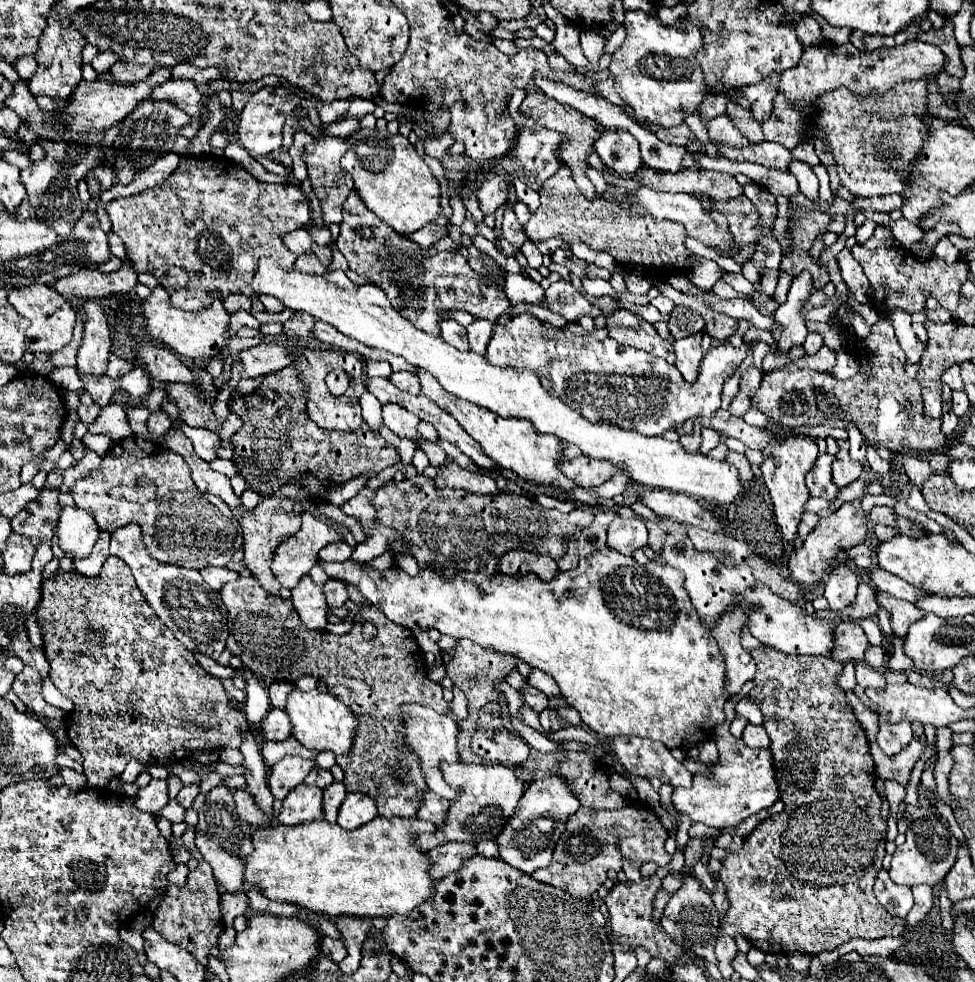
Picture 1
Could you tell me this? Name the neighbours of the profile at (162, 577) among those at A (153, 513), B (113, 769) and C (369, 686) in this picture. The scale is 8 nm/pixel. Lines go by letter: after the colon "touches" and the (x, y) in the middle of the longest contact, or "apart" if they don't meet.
A: touches (148, 549)
B: touches (150, 604)
C: touches (226, 619)

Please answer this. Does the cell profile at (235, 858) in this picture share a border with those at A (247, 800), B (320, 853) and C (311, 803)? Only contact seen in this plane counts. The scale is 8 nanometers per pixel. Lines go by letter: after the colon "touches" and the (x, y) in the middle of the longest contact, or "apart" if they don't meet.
A: touches (237, 814)
B: touches (247, 854)
C: apart

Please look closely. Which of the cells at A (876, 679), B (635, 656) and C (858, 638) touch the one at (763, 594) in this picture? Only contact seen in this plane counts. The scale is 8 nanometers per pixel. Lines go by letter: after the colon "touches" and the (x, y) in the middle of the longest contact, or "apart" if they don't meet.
A: apart
B: touches (688, 595)
C: touches (833, 639)

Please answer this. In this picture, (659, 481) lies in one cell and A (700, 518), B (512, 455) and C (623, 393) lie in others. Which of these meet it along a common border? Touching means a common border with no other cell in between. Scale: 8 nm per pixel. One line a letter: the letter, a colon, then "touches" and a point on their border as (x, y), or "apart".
A: touches (675, 492)
B: touches (488, 409)
C: touches (575, 408)

